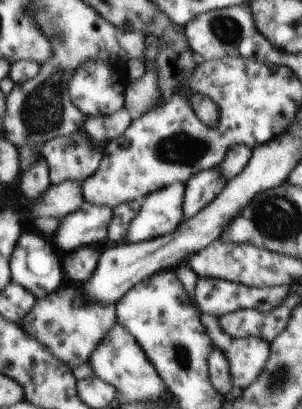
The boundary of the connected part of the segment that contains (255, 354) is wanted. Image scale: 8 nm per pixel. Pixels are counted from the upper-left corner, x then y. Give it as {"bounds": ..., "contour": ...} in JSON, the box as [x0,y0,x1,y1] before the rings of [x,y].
{"bounds":[200,314,270,389],"contour":[[[203,314],[200,318],[214,347],[225,353],[233,383],[246,389],[264,371],[270,355],[269,343],[260,338],[233,338],[222,331],[213,315]]]}

